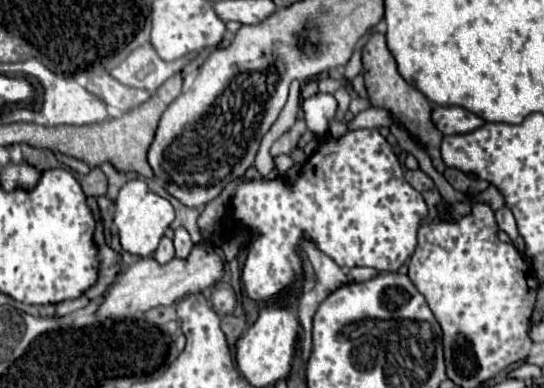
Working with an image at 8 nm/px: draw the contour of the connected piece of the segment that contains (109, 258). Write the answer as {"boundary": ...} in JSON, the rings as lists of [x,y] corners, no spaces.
{"boundary":[[[98,244],[98,260],[100,260],[100,276],[98,282],[88,290],[88,298],[100,298],[110,284],[114,284],[116,276],[122,272],[122,256],[114,252],[106,244]]]}

